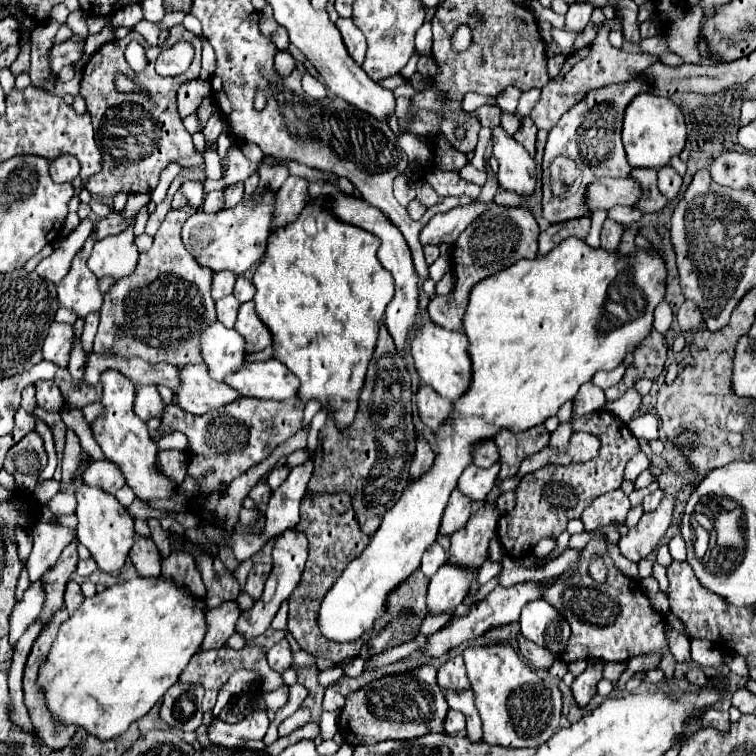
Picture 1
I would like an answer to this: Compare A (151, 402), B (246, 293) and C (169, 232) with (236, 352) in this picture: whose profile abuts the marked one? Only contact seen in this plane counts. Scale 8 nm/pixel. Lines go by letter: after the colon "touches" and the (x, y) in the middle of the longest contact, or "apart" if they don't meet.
A: apart
B: apart
C: touches (200, 339)

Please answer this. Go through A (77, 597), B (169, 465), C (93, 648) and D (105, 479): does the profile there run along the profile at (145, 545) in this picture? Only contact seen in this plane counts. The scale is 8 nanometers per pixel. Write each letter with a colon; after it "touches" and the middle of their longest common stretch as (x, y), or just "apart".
A: apart
B: apart
C: touches (149, 577)
D: apart

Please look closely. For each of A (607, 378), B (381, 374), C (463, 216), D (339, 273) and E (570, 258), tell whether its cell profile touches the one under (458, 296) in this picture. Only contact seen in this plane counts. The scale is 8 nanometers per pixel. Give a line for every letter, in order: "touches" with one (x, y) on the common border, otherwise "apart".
A: apart
B: apart
C: touches (470, 223)
D: apart
E: touches (487, 277)

